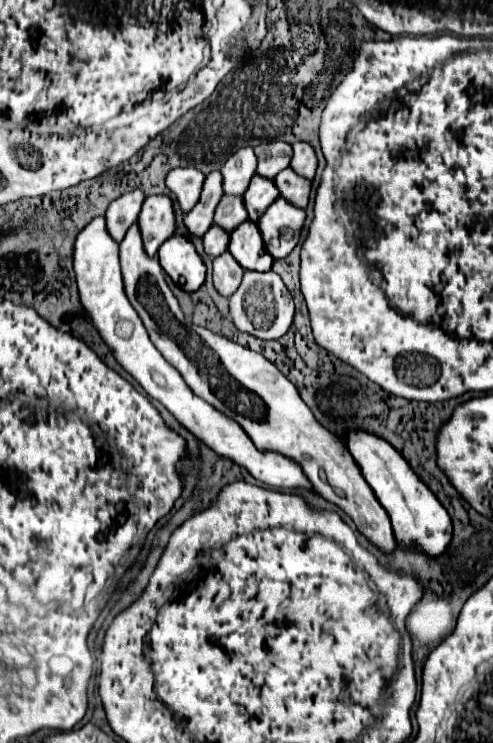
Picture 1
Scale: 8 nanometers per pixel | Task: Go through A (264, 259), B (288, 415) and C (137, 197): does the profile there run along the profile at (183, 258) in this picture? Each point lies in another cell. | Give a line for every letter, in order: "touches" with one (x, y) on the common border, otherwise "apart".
A: apart
B: touches (161, 266)
C: apart

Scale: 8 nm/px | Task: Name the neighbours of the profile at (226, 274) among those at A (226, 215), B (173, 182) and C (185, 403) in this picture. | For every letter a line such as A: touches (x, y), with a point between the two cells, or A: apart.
A: apart
B: apart
C: apart

